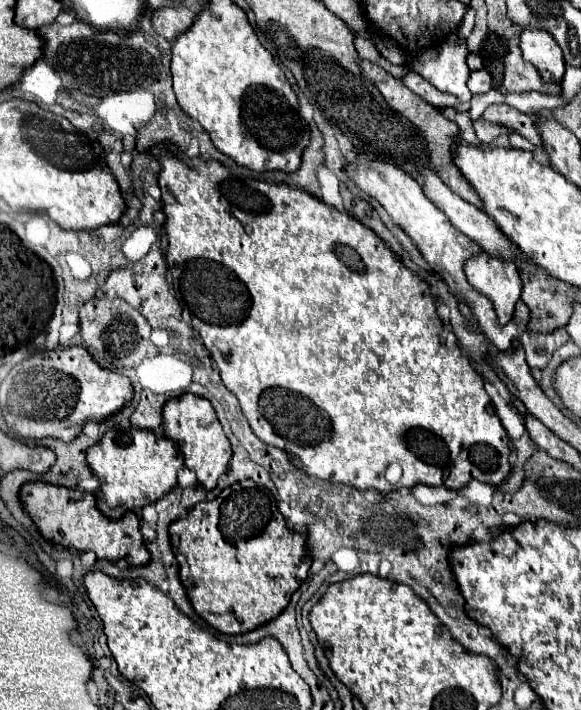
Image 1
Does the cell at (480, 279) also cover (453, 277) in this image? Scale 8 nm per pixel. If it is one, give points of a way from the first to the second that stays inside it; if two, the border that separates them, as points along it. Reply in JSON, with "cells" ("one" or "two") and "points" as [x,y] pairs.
{"cells":"two","points":[[484,251],[480,256],[467,260],[464,273],[467,282],[475,290],[478,290],[479,294],[482,294],[492,302],[496,316]]}

